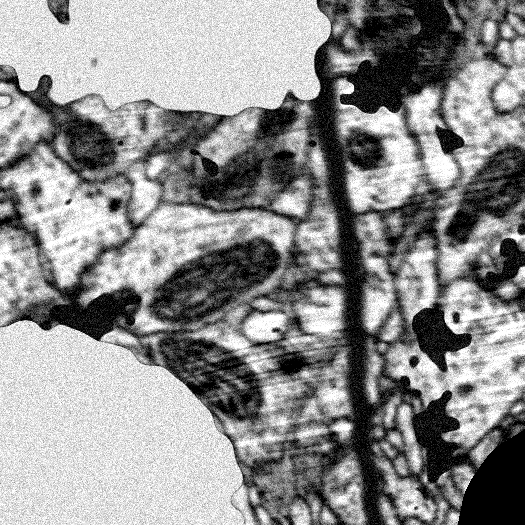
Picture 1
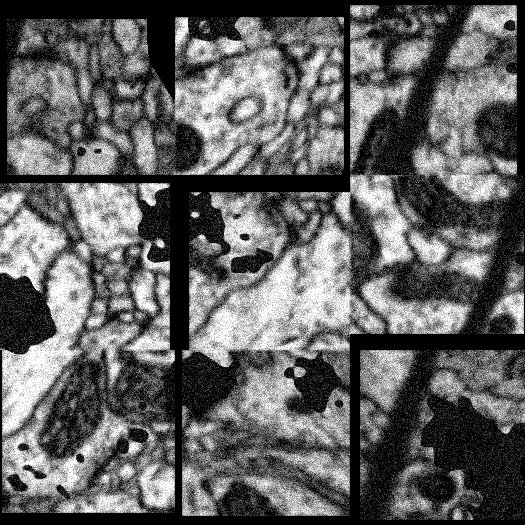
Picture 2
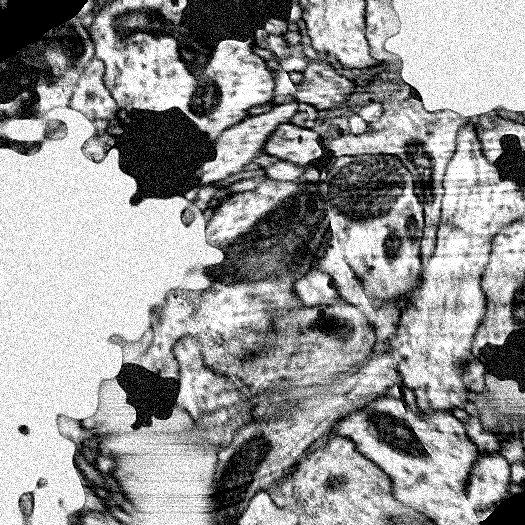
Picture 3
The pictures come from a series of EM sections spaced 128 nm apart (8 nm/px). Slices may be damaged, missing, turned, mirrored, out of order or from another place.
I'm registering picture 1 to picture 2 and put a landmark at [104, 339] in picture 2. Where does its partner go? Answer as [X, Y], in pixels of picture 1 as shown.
[408, 442]

